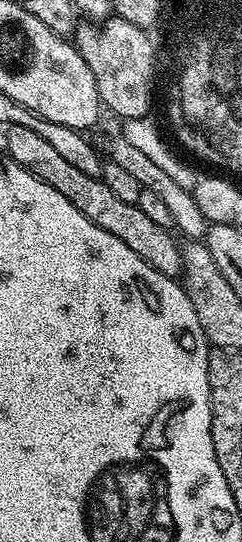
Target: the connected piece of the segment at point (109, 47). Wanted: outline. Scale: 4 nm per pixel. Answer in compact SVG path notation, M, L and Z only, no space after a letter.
M116 16L104 19L100 25L89 20L82 23L75 45L95 76L102 107L108 113L110 110L118 114L121 120L146 117L153 106L153 42L148 38L150 35Z

